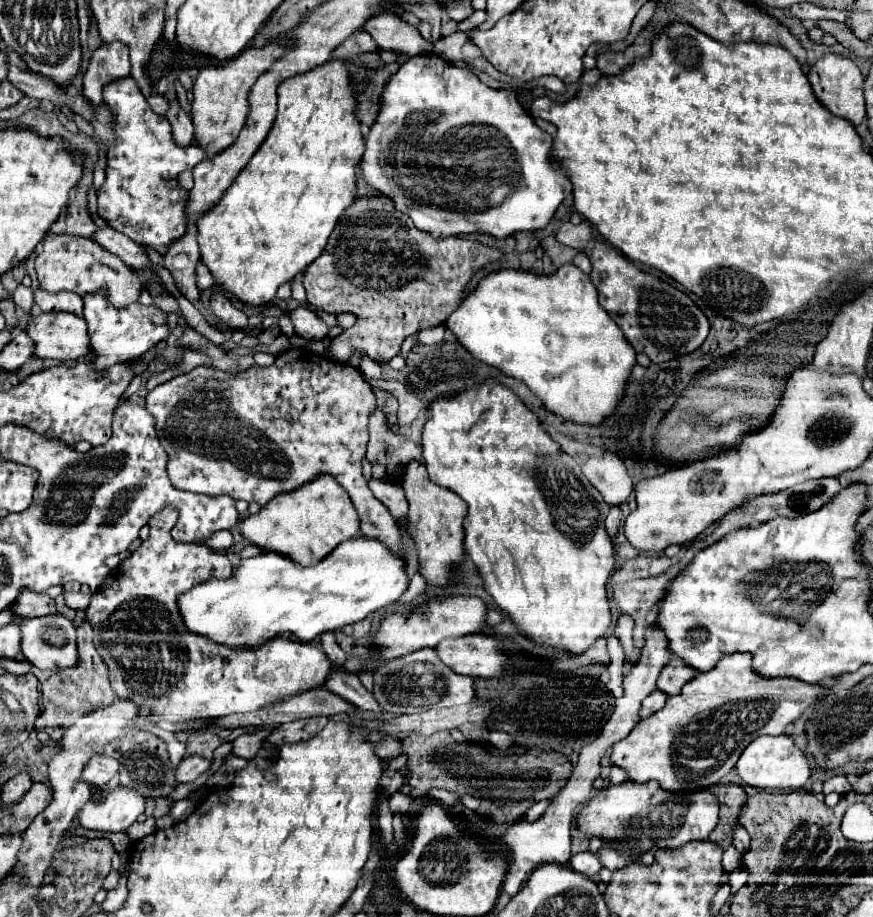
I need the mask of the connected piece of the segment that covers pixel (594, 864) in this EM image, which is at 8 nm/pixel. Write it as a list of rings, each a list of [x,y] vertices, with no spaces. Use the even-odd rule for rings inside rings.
[[[580,853],[580,855],[576,855],[576,857],[570,859],[568,865],[570,865],[574,871],[578,871],[578,873],[582,873],[582,875],[588,875],[588,877],[598,875],[600,869],[602,869],[602,863],[600,863],[592,853]]]

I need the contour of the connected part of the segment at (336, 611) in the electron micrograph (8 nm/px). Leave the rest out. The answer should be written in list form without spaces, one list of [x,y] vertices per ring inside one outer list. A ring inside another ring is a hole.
[[[360,537],[342,541],[328,557],[324,557],[314,567],[302,567],[278,553],[262,553],[252,559],[242,559],[238,567],[234,567],[232,577],[198,583],[190,591],[182,593],[176,603],[180,617],[190,633],[208,637],[210,641],[232,649],[256,649],[282,635],[296,635],[300,641],[308,643],[326,631],[338,631],[398,601],[406,589],[406,563],[384,549],[380,541],[368,541],[368,537]]]

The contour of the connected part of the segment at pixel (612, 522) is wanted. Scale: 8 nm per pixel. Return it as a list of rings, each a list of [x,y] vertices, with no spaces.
[[[612,507],[608,517],[606,517],[606,533],[614,539],[618,535],[618,529],[620,529],[620,517],[622,517],[622,511],[620,507]]]

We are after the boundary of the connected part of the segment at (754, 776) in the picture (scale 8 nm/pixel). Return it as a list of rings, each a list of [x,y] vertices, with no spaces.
[[[756,737],[740,755],[736,763],[736,771],[742,777],[744,785],[756,789],[800,789],[810,779],[810,765],[804,753],[794,745],[792,737]]]

